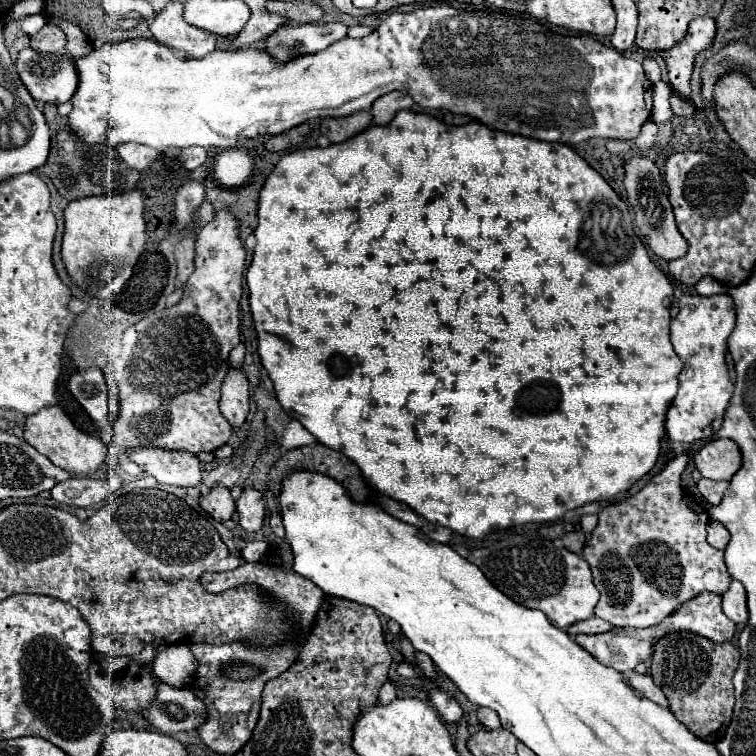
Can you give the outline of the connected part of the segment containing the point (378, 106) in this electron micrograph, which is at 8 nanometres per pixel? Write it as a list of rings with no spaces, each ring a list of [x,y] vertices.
[[[405,90],[399,92],[389,92],[381,98],[377,98],[377,102],[371,106],[371,116],[373,116],[373,124],[377,126],[385,126],[391,122],[391,118],[395,116],[395,112],[399,110],[409,110],[413,106],[411,96]]]

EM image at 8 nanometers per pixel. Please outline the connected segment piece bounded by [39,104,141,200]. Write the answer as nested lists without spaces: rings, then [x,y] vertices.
[[[45,104],[43,114],[47,118],[47,124],[51,128],[51,152],[47,162],[39,168],[45,176],[49,176],[59,190],[59,194],[67,200],[77,200],[83,196],[93,196],[93,194],[103,194],[103,196],[113,196],[113,194],[123,194],[127,190],[133,190],[139,182],[139,172],[129,168],[119,156],[115,148],[105,148],[105,144],[95,144],[93,148],[85,148],[81,140],[75,140],[75,136],[67,136],[67,120],[57,114],[55,104]]]

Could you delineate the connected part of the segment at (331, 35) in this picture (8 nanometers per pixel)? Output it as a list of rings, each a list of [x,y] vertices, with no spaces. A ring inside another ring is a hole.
[[[341,22],[333,24],[291,24],[281,26],[269,36],[265,50],[271,52],[279,62],[287,62],[301,54],[313,54],[325,50],[329,44],[347,36],[347,26]]]

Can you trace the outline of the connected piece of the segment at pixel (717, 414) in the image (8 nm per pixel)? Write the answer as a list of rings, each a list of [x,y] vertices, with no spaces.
[[[683,294],[679,300],[679,314],[671,320],[671,344],[685,364],[679,376],[679,394],[667,410],[665,432],[671,442],[693,444],[713,436],[723,422],[725,408],[733,394],[725,354],[727,338],[735,326],[735,304],[729,294],[699,296]]]

